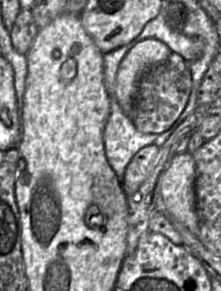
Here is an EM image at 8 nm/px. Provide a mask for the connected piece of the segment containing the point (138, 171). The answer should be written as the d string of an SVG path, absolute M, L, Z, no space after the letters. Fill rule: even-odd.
M150 144L141 148L127 165L122 179L126 197L131 196L150 175L159 152L159 146Z

